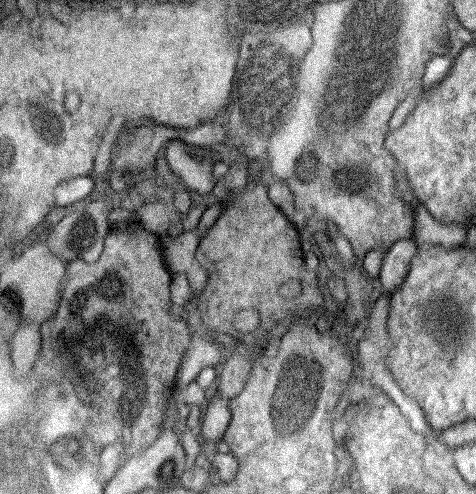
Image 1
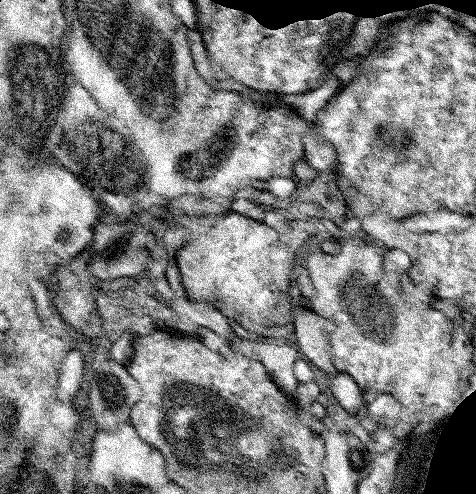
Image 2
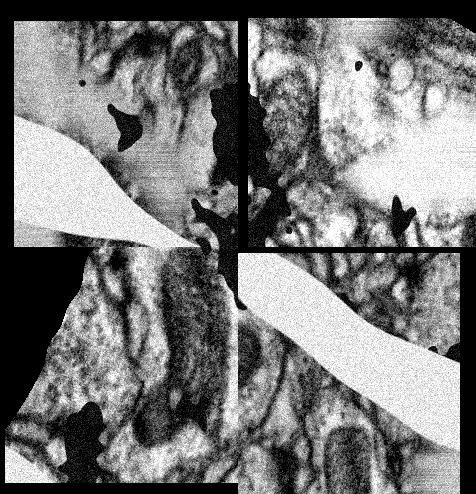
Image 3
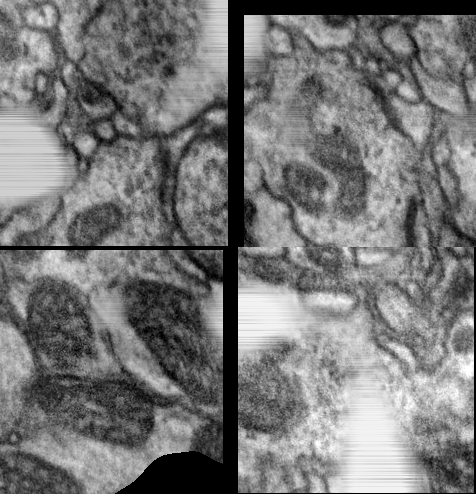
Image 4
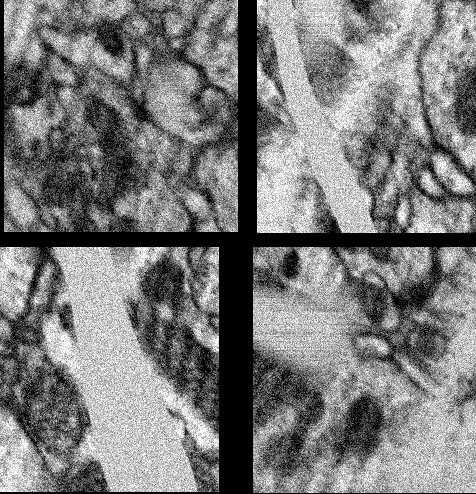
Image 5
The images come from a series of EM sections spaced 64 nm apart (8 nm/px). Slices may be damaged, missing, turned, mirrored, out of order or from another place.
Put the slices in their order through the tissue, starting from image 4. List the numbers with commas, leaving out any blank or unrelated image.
4, 2, 1, 5, 3

